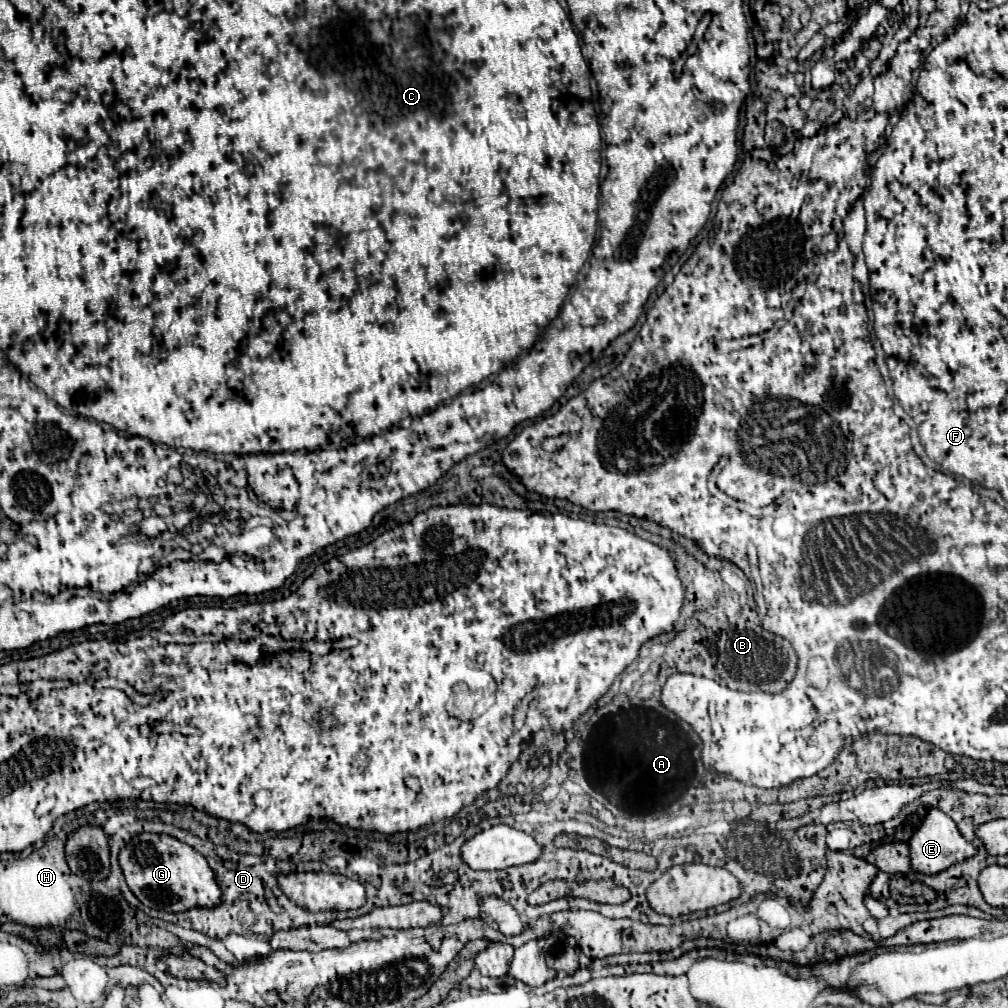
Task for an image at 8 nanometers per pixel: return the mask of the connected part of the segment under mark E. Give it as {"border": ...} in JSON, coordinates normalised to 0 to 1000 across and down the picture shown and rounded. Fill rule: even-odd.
{"border":[[[925,802],[921,806],[921,810],[915,815],[915,819],[907,825],[907,829],[903,831],[901,837],[903,837],[905,861],[909,865],[915,865],[915,867],[933,867],[938,861],[942,861],[944,857],[960,853],[960,851],[968,849],[968,845],[970,845],[970,839],[966,839],[962,833],[958,833],[952,827],[948,815],[942,810],[938,810],[937,806],[933,806],[931,802]]]}

